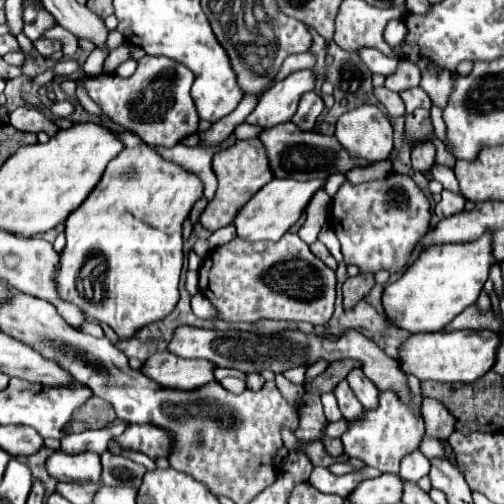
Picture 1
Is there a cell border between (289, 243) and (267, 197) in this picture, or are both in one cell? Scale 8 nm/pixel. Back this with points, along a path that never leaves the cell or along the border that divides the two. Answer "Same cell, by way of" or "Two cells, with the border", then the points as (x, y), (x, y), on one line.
Two cells, with the border (237, 237), (251, 243), (261, 241), (277, 242), (286, 232), (289, 232)

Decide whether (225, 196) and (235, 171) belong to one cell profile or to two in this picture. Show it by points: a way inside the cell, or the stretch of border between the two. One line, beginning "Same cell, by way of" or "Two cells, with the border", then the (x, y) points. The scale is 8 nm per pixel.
Same cell, by way of (224, 182)

